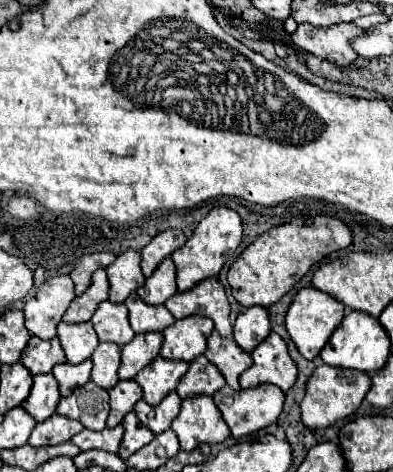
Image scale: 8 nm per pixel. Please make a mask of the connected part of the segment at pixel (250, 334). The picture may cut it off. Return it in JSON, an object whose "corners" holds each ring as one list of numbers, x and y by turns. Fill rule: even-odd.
{"corners":[[253,306,241,312,233,324,233,338,245,350,251,352,271,334,269,314,263,306]]}

